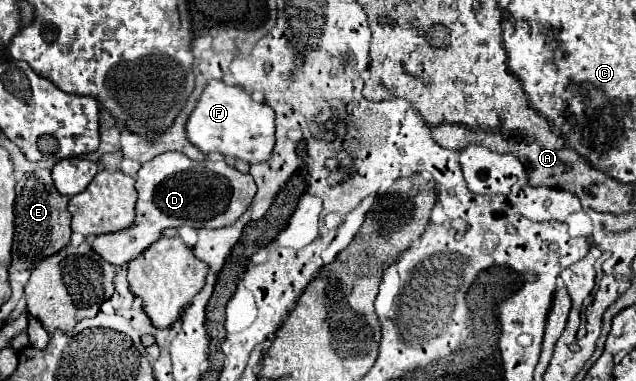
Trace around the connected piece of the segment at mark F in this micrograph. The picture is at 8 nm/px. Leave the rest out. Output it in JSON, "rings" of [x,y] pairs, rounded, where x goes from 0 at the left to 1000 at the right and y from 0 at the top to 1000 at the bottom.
{"rings":[[[329,210],[310,278],[291,320],[294,367],[316,399],[344,399],[351,409],[366,409],[392,430],[417,425],[426,409],[432,378],[432,294],[420,273],[401,268],[382,231],[357,226],[347,210]]]}

